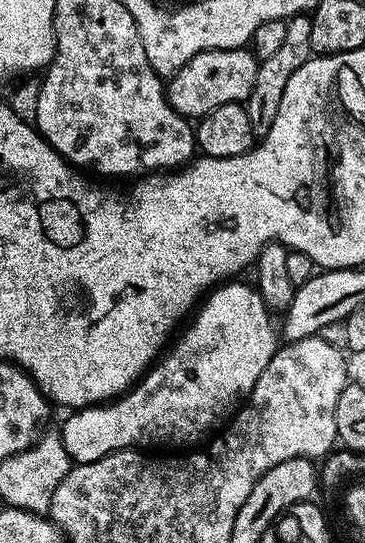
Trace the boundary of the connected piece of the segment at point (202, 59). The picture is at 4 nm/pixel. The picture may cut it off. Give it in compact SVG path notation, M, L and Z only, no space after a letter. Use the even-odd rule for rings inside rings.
M247 47L231 48L231 50L206 50L202 54L194 54L186 66L182 66L167 81L168 101L178 114L189 118L199 118L210 114L210 110L218 110L218 106L227 104L244 104L250 90L254 90L254 78L258 78L258 61Z

